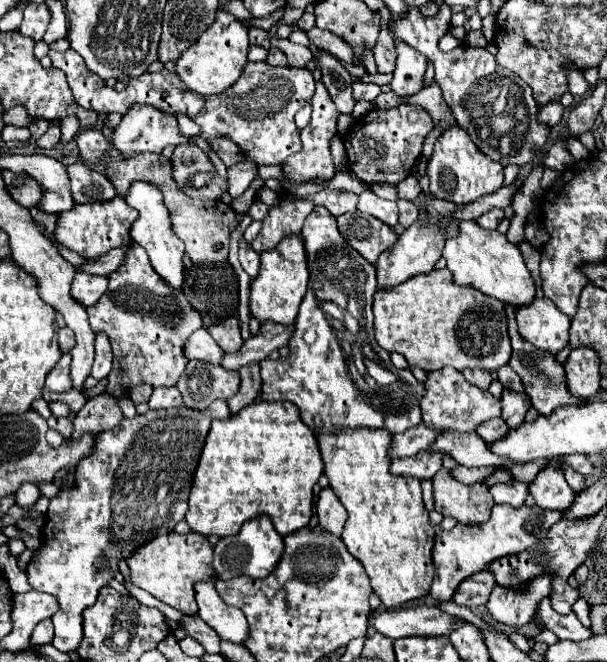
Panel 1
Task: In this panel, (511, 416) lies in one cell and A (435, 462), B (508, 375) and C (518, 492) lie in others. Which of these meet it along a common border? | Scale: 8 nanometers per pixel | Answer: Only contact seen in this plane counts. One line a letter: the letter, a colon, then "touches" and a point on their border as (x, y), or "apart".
A: apart
B: touches (513, 390)
C: apart

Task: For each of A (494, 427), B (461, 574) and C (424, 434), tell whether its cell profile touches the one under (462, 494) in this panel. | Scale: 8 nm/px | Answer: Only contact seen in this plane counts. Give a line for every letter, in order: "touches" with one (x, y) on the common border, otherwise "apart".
A: apart
B: touches (481, 522)
C: apart

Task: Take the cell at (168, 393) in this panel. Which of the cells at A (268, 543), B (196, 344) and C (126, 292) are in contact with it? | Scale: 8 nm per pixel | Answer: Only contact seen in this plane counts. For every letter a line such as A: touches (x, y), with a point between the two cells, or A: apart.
A: apart
B: apart
C: touches (164, 386)

